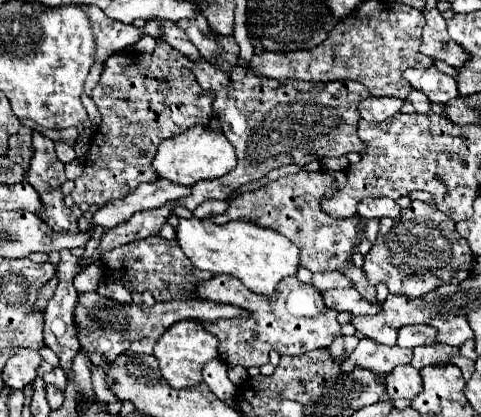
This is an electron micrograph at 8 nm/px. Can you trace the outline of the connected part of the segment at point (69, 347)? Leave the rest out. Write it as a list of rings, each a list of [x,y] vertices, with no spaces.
[[[62,250],[60,254],[62,254],[62,260],[56,266],[58,286],[56,286],[56,292],[50,298],[46,312],[44,312],[44,344],[58,354],[62,370],[70,370],[70,358],[74,358],[74,354],[78,352],[78,346],[80,346],[78,336],[76,336],[76,326],[74,326],[74,310],[76,310],[78,294],[72,286],[72,278],[80,272],[80,266],[78,266],[78,258],[74,258],[70,254],[70,250]]]

